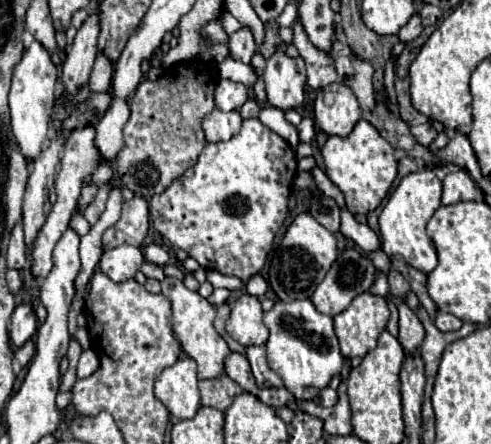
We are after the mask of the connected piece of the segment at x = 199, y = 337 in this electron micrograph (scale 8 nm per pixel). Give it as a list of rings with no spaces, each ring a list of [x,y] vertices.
[[[166,276],[161,281],[161,293],[172,301],[172,315],[174,315],[174,335],[178,337],[186,355],[190,355],[198,363],[198,379],[216,379],[224,375],[224,359],[228,357],[230,347],[224,337],[214,329],[216,307],[210,305],[204,297],[194,291],[188,291],[182,281]]]

